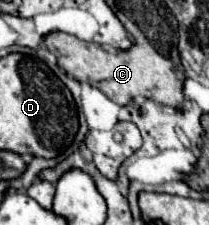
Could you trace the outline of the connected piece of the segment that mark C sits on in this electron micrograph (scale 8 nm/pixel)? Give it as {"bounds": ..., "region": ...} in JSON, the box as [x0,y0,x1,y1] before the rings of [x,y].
{"bounds":[45,19,185,107],"region":[[[121,19],[121,21],[125,21],[125,29],[133,37],[133,45],[125,51],[107,53],[95,43],[81,41],[73,35],[67,35],[61,31],[49,33],[45,37],[45,43],[51,49],[55,49],[61,59],[65,59],[65,63],[61,63],[61,65],[71,77],[75,77],[81,83],[89,83],[89,85],[101,89],[111,101],[115,101],[119,105],[127,105],[135,97],[151,97],[163,105],[179,107],[183,101],[181,89],[183,89],[183,81],[185,81],[185,71],[183,71],[179,53],[175,51],[175,55],[171,59],[159,55],[155,51],[155,47],[147,41],[143,31],[133,21],[129,21],[129,19]]]}

